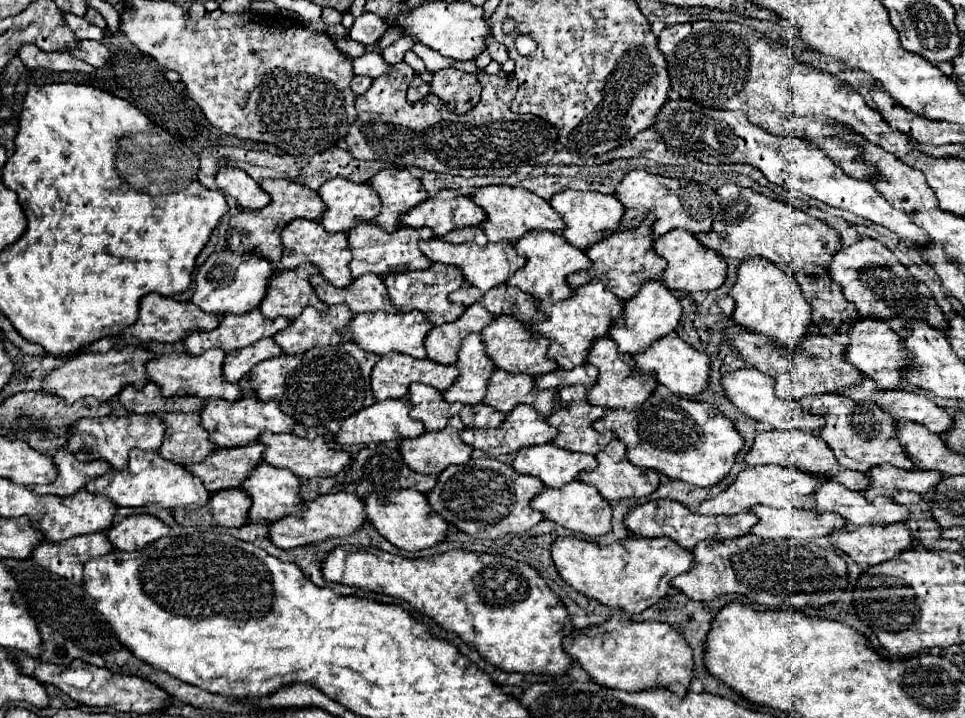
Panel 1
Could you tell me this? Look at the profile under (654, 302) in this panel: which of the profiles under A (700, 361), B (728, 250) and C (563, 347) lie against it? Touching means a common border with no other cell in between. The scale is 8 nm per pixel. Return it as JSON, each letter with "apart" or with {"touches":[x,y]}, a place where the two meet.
{"A":{"touches":[655,343]},"B":"apart","C":{"touches":[618,322]}}

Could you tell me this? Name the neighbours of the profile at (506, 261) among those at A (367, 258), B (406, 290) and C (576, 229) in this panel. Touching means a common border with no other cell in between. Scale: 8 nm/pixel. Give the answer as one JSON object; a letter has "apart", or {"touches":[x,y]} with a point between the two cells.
{"A":{"touches":[421,249]},"B":{"touches":[455,266]},"C":"apart"}

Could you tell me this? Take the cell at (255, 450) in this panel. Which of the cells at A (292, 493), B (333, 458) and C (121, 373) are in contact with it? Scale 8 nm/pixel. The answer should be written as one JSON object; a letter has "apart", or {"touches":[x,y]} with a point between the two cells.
{"A":{"touches":[251,473]},"B":{"touches":[264,450]},"C":"apart"}

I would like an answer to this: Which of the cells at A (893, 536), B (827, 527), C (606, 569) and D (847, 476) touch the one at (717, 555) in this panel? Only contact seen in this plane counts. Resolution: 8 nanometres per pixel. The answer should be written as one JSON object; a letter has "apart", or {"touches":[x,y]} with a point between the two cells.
{"A":{"touches":[836,547]},"B":{"touches":[787,537]},"C":{"touches":[686,570]},"D":"apart"}

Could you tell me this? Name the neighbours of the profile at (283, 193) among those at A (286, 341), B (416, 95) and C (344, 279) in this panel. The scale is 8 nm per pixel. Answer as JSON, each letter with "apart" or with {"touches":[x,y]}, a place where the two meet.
{"A":"apart","B":"apart","C":{"touches":[283,229]}}

